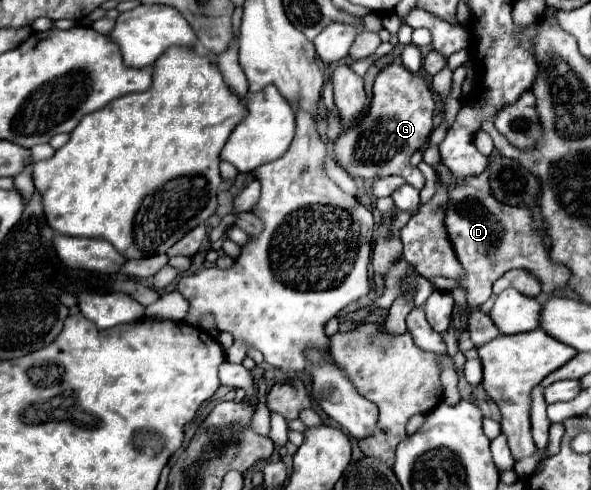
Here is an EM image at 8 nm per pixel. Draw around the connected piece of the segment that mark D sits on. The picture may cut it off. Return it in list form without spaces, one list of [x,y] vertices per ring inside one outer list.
[[[442,167],[442,183],[446,183],[450,191],[450,209],[446,213],[448,233],[450,233],[454,251],[466,271],[466,277],[460,281],[452,281],[444,277],[430,279],[436,285],[436,289],[452,291],[456,285],[462,285],[466,287],[466,293],[468,293],[468,305],[480,307],[492,295],[494,281],[510,269],[532,271],[542,283],[542,291],[548,295],[568,285],[566,279],[570,279],[570,271],[566,271],[564,267],[558,267],[558,263],[554,263],[548,257],[548,251],[544,249],[540,235],[534,231],[532,213],[526,207],[510,207],[510,205],[498,203],[490,195],[488,169],[480,177],[466,179],[466,183],[458,183],[458,187],[454,187],[454,183],[450,183],[450,171]]]

